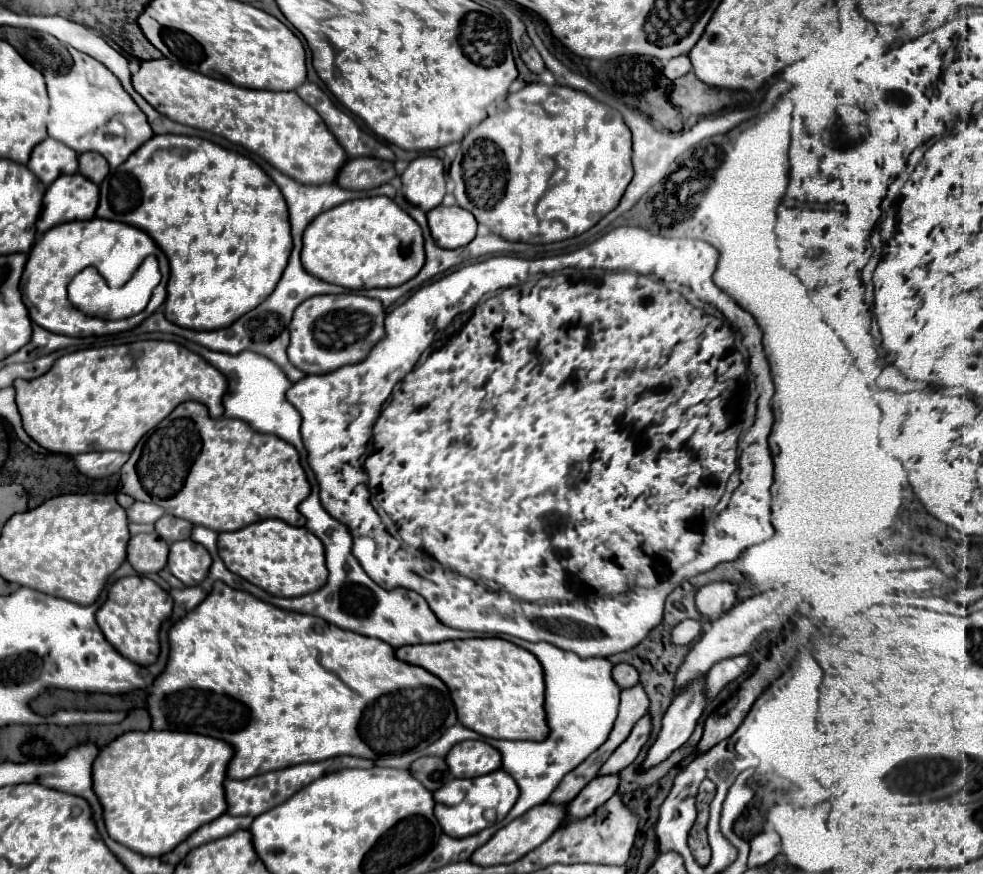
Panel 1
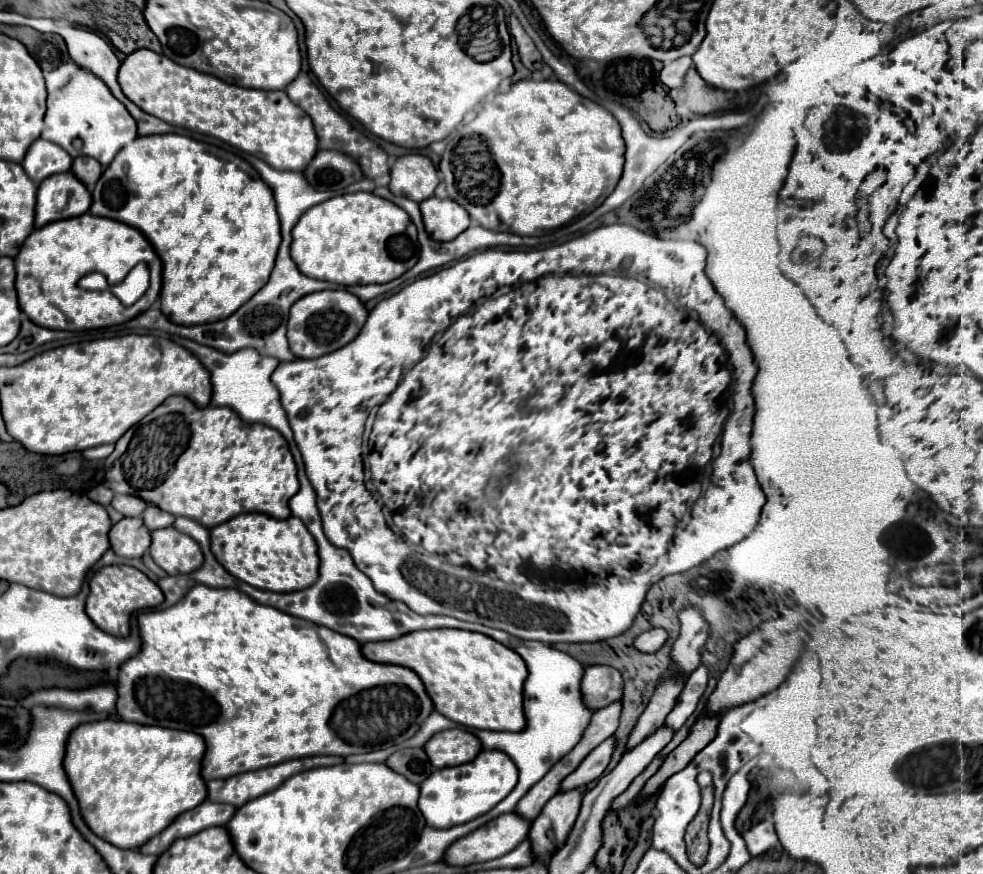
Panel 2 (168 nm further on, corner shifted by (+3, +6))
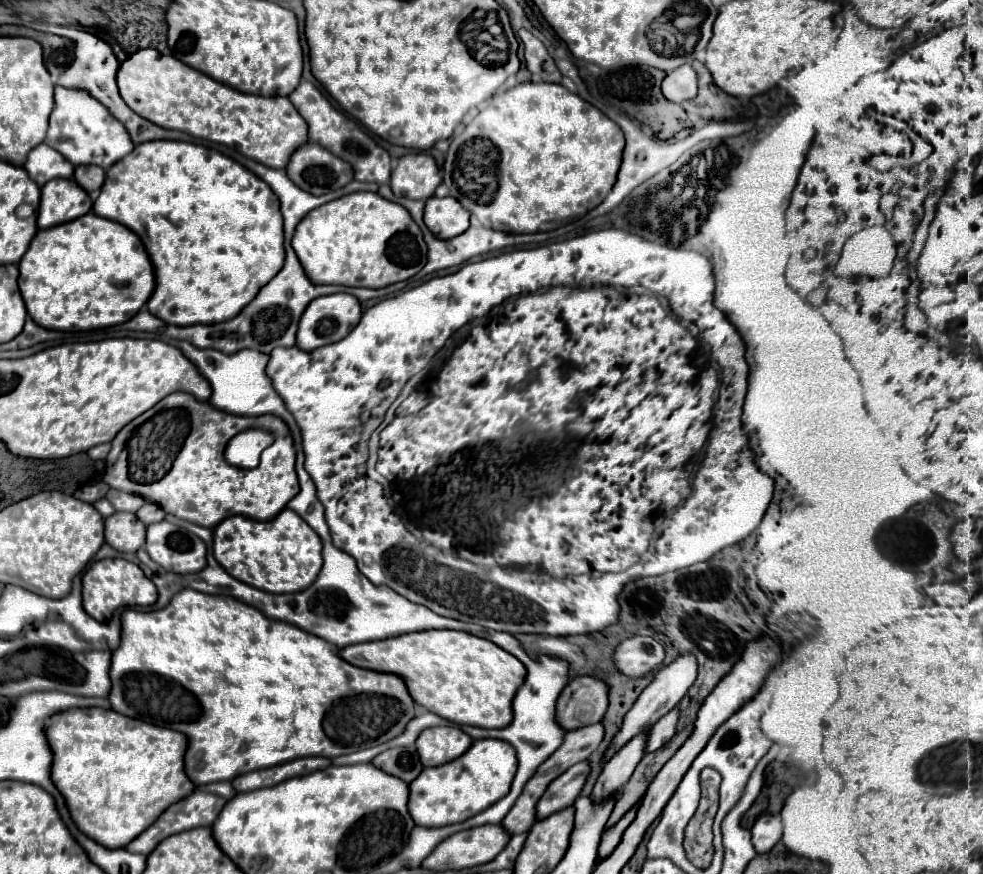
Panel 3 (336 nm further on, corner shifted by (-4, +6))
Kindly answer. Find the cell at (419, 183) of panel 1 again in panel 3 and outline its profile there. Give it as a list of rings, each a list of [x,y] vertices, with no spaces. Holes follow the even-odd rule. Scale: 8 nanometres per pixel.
[[[415,153],[405,155],[399,159],[399,165],[395,167],[391,175],[391,189],[399,197],[411,197],[411,199],[429,199],[435,189],[441,185],[439,167],[433,157]]]

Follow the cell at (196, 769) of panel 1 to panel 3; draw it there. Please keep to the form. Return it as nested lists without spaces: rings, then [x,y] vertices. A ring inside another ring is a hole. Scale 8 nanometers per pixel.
[[[71,709],[51,717],[47,739],[55,755],[53,781],[65,795],[73,821],[101,845],[125,847],[171,803],[195,789],[185,775],[187,737],[179,731],[129,719],[113,709]]]

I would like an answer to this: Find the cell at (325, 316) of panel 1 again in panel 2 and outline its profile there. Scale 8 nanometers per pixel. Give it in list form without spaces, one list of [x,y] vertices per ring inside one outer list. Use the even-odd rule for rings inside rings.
[[[338,289],[338,291],[310,293],[300,301],[296,301],[290,309],[290,321],[288,321],[290,351],[300,359],[314,359],[330,351],[336,351],[358,335],[358,331],[366,323],[366,317],[368,311],[364,303],[348,291]]]

